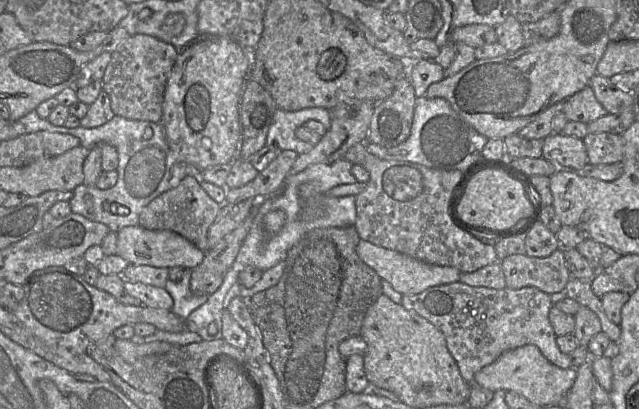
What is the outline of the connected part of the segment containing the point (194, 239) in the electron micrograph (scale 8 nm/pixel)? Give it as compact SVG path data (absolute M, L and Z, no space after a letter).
M198 173L188 174L180 184L170 189L145 206L138 225L149 230L170 230L188 239L202 251L209 251L208 231L216 220L221 204L213 200L201 186Z

